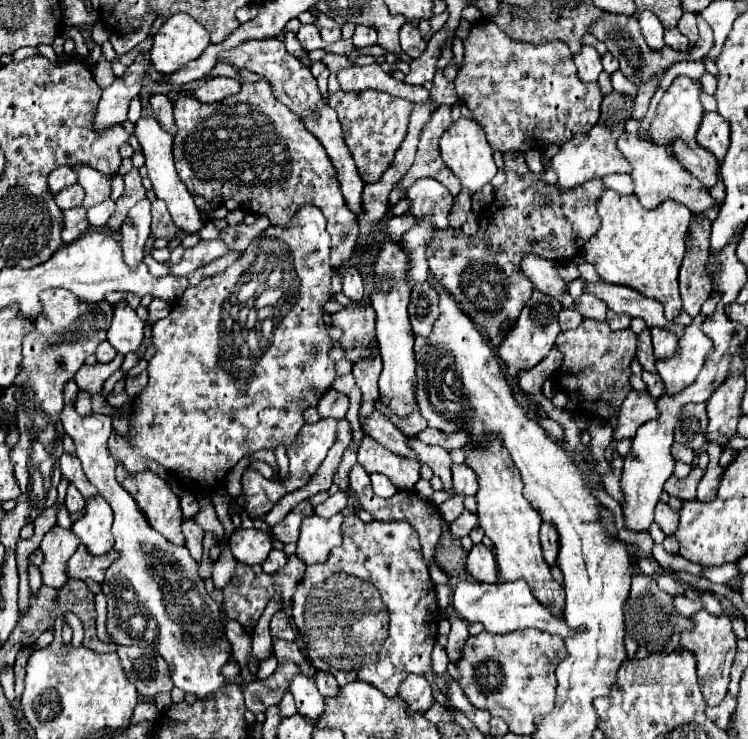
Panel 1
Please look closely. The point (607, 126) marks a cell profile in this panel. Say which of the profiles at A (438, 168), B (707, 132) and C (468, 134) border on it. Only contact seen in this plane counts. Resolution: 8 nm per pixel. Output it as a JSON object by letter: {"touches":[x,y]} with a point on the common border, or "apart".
{"A":"apart","B":"apart","C":"apart"}

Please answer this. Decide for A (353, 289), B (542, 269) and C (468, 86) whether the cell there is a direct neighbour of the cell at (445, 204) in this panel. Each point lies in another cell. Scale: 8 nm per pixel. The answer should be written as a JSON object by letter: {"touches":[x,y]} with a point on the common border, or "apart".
{"A":"apart","B":"apart","C":"apart"}

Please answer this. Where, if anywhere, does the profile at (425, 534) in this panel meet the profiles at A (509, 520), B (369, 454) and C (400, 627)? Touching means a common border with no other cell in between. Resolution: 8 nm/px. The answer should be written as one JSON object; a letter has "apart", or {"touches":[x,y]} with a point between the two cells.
{"A":"apart","B":{"touches":[364,468]},"C":{"touches":[414,531]}}

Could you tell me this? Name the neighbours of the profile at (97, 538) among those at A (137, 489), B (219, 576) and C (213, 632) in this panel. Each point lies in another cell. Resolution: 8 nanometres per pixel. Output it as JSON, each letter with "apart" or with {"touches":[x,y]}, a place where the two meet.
{"A":"apart","B":"apart","C":{"touches":[112,515]}}

